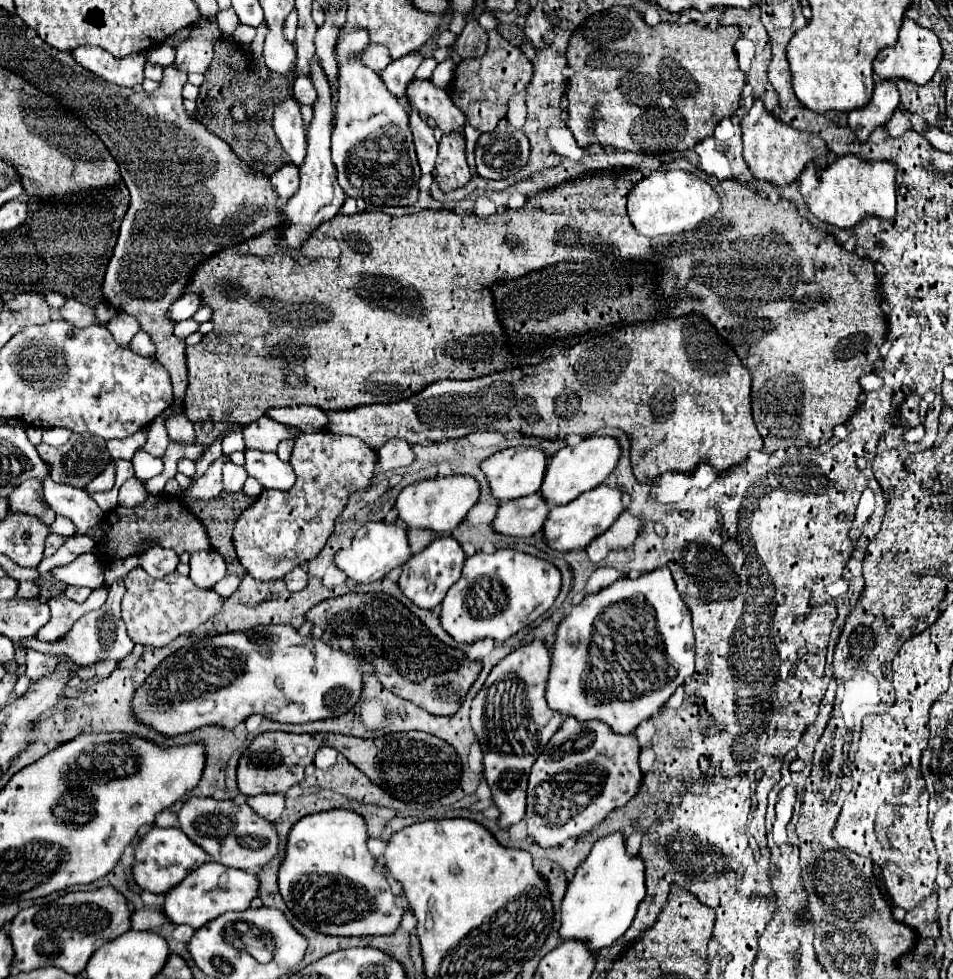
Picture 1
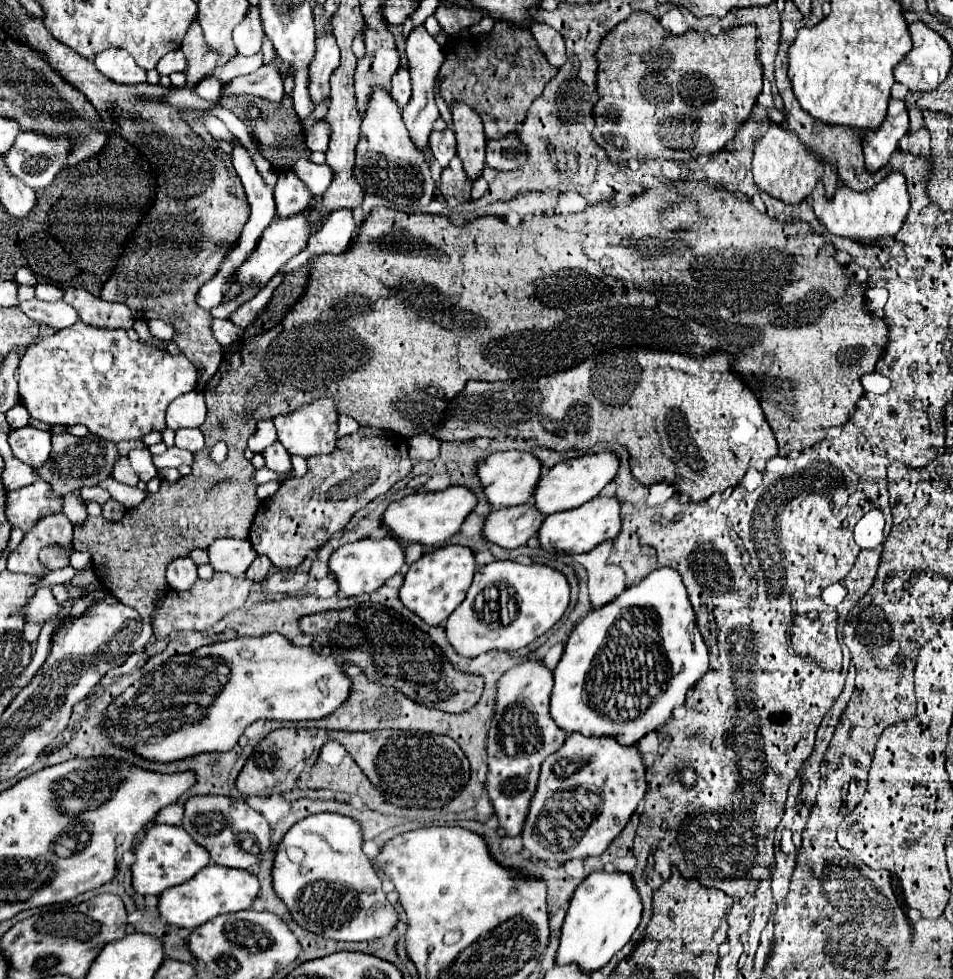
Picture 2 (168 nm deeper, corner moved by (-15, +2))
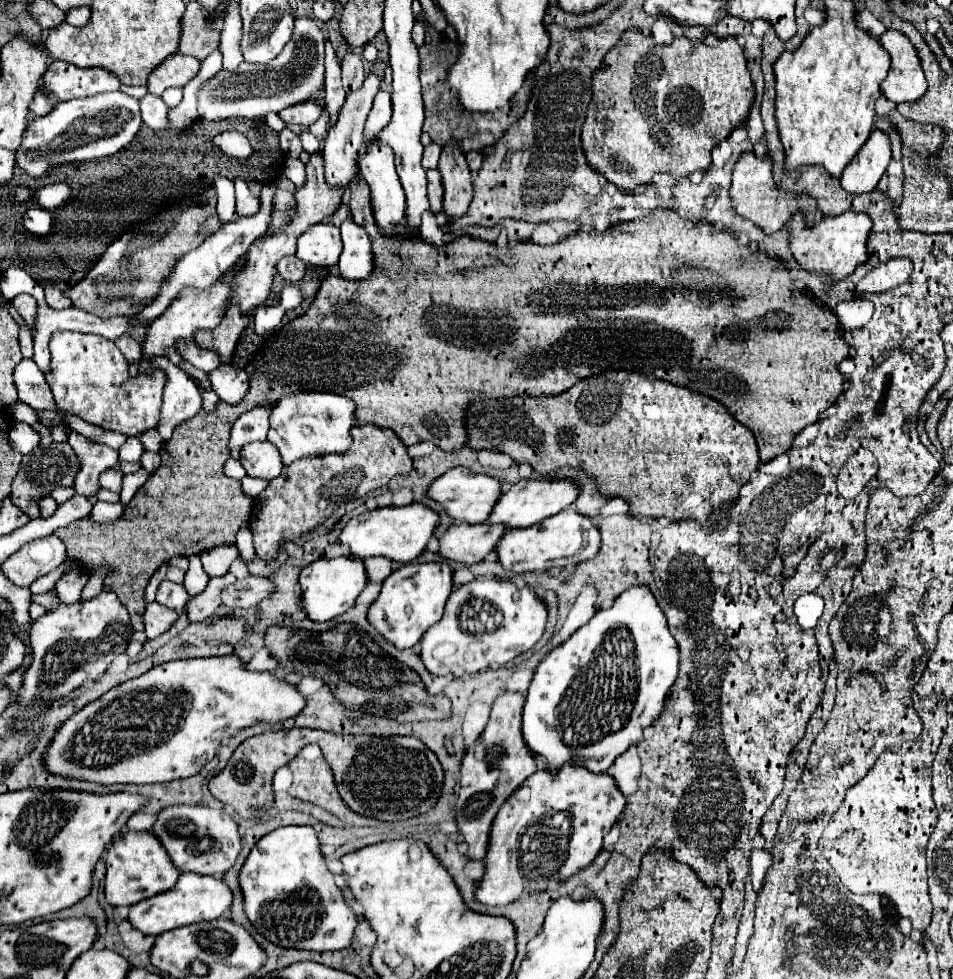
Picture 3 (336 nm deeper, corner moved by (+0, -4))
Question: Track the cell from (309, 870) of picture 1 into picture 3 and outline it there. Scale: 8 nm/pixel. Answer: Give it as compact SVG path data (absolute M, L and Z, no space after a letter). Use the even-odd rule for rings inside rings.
M308 825L280 827L264 835L250 851L244 869L240 871L240 887L244 891L244 909L254 927L282 947L312 949L312 951L338 951L352 945L358 917L344 899L344 891L336 885L334 873L328 869L320 851L318 833Z

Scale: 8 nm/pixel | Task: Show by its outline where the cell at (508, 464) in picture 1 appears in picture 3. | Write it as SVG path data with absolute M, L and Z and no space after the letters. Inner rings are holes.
M456 467L456 469L450 469L444 475L440 475L430 485L428 495L432 499L440 501L452 519L466 521L466 523L484 523L490 517L494 505L498 503L498 499L502 495L502 485L504 485L504 481L498 477L474 473L474 471L468 471L466 467Z

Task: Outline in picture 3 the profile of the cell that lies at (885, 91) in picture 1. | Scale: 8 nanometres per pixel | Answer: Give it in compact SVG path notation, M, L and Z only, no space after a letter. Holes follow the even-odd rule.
M876 129L868 137L868 143L858 151L856 159L844 169L840 177L842 187L848 193L868 193L876 189L880 177L884 175L890 161L890 137L888 133Z

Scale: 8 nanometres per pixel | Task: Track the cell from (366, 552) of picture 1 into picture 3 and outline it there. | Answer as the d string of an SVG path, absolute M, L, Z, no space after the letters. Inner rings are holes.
M336 557L336 559L318 559L302 569L300 573L300 585L302 585L302 601L304 609L310 619L314 621L328 621L344 611L348 611L356 597L362 593L362 589L368 583L368 573L362 559L356 557Z

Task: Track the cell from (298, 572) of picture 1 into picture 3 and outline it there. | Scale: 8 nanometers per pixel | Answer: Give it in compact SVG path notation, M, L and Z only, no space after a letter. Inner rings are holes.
M248 575L244 579L238 579L236 583L228 585L222 591L222 601L228 607L254 607L262 599L270 597L276 591L276 585L268 577L254 577Z

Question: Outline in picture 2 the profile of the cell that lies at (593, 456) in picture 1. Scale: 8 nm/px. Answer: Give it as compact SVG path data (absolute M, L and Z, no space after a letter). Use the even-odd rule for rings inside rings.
M601 451L597 455L583 455L583 457L561 461L555 467L551 467L549 471L541 473L535 493L533 493L533 505L543 515L575 509L575 507L591 501L593 497L597 497L599 491L609 481L613 481L617 467L619 467L619 463L617 463L615 453L607 453L607 451Z

